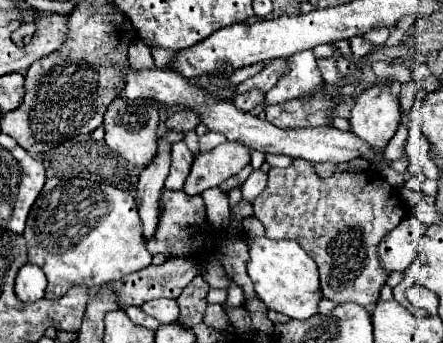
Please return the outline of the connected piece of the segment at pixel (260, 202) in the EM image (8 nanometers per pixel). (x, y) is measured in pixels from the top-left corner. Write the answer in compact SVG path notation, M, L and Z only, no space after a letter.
M294 159L286 169L272 167L268 171L268 185L252 203L254 217L264 225L266 237L270 239L294 239L302 249L316 261L320 271L320 289L322 297L334 303L354 301L364 307L376 305L380 289L386 285L388 271L378 259L378 243L384 235L400 225L406 215L406 209L400 201L396 189L382 177L378 171L364 173L334 173L328 179L322 179L314 173L314 165L306 159Z

